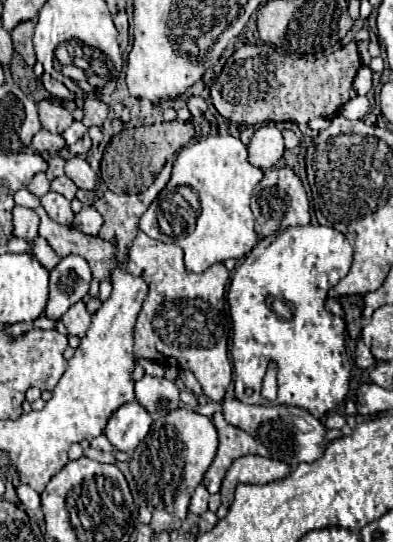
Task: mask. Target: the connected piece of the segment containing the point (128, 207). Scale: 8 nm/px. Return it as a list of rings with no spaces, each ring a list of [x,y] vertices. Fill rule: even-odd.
[[[167,163],[167,165],[163,167],[163,171],[157,175],[155,183],[153,183],[149,189],[145,189],[143,193],[137,193],[137,195],[117,195],[117,193],[113,193],[113,191],[105,191],[105,193],[93,203],[93,207],[95,207],[95,209],[101,213],[101,217],[103,217],[103,225],[98,236],[106,241],[117,241],[117,245],[119,245],[117,257],[119,257],[119,259],[123,259],[123,257],[127,255],[127,247],[131,245],[131,241],[135,239],[135,235],[137,235],[137,231],[139,231],[139,219],[141,219],[141,215],[147,211],[147,207],[151,205],[151,201],[153,201],[153,199],[161,193],[161,189],[167,185],[167,181],[169,181],[169,177],[171,177],[171,169],[173,169],[173,165]]]

